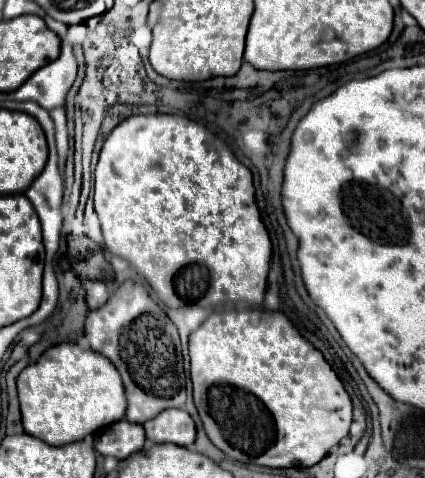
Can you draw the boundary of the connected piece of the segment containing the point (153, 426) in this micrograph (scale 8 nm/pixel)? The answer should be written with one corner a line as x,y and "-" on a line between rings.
167,408
153,420
143,424
145,434
153,442
173,442
189,448
195,442
195,422
193,418
179,408

